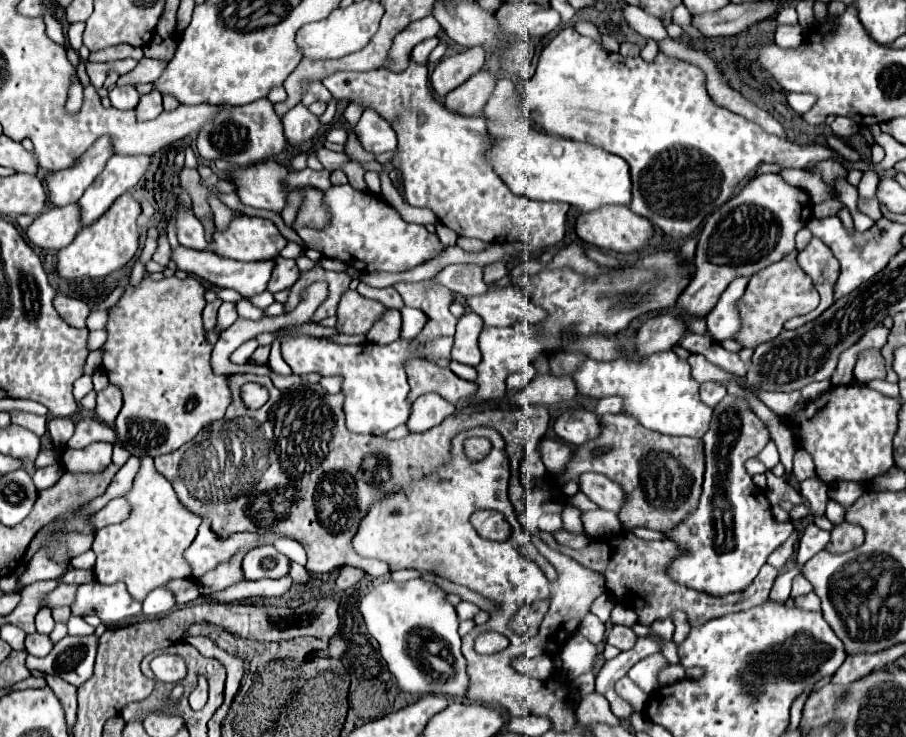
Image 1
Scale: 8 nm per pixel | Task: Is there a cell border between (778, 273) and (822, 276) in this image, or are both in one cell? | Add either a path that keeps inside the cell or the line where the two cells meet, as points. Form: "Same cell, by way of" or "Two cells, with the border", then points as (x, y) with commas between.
Two cells, with the border (819, 304), (821, 297), (815, 288), (812, 278), (807, 273), (804, 273), (804, 270), (798, 265), (797, 256), (799, 254)

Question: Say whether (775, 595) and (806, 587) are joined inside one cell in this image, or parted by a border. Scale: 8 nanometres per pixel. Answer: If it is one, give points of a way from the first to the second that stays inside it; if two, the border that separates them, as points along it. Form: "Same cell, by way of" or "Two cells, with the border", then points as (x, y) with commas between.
Two cells, with the border (791, 597), (791, 584), (793, 583), (795, 576), (797, 574), (800, 574), (801, 572)

